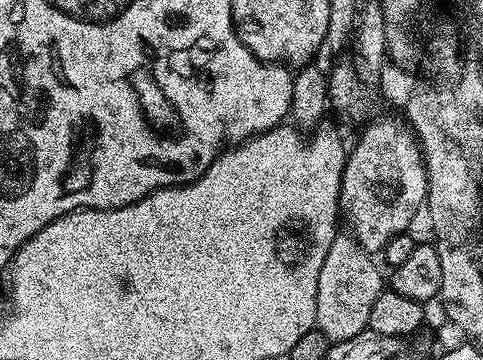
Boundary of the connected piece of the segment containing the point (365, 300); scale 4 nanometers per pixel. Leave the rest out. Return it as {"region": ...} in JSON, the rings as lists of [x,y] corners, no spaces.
{"region":[[[340,232],[335,236],[332,246],[328,246],[328,258],[320,270],[320,286],[316,286],[316,328],[332,342],[356,338],[356,334],[367,331],[370,315],[376,298],[384,290],[384,272],[379,261],[371,253],[364,251],[349,233]]]}

